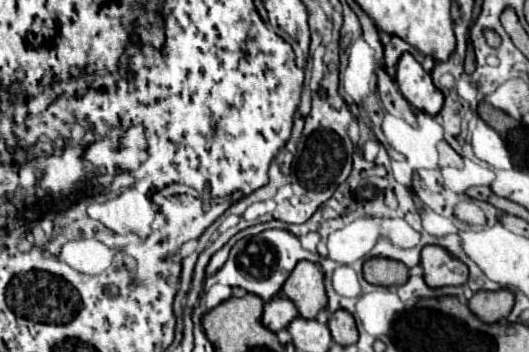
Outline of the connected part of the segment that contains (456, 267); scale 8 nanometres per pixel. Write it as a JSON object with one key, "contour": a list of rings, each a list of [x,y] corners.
{"contour":[[[424,246],[420,266],[424,270],[424,282],[430,288],[462,286],[468,280],[468,268],[440,246]]]}

